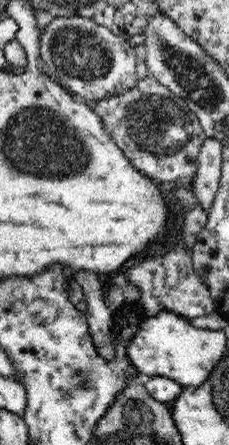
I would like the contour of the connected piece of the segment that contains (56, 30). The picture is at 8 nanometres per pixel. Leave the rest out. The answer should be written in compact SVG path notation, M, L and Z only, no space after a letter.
M78 16L55 17L42 30L40 45L42 61L51 79L62 89L86 100L99 101L124 94L139 82L135 48L94 20Z

